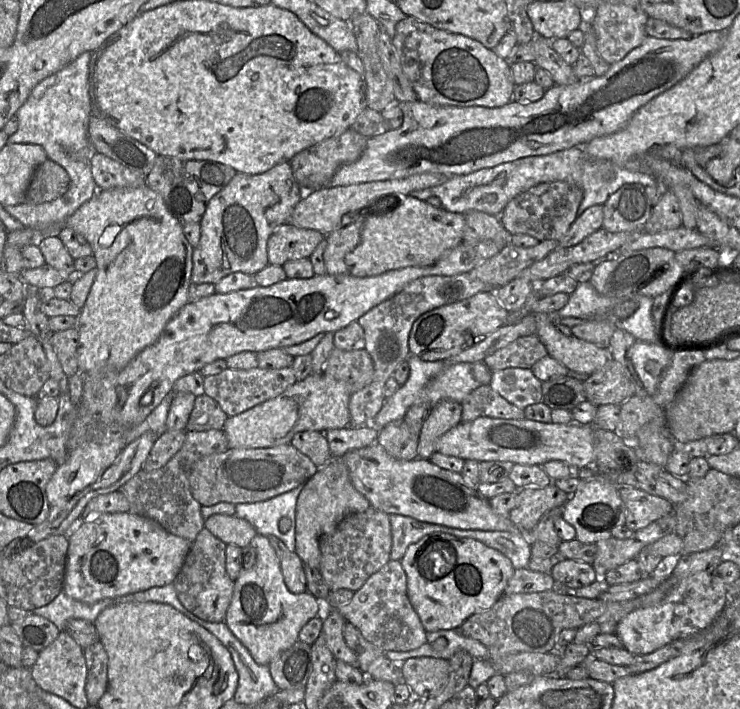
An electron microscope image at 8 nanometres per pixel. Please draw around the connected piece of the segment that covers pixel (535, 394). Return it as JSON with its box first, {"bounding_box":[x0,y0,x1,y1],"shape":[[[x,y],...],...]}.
{"bounding_box":[489,368,542,410],"shape":[[[505,368],[492,371],[489,387],[512,405],[524,410],[527,406],[542,402],[542,382],[530,369]]]}

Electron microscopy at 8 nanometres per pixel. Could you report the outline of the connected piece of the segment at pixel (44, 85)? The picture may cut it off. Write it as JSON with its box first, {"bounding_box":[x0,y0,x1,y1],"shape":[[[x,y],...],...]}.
{"bounding_box":[3,52,98,238],"shape":[[[84,52],[63,69],[39,82],[16,112],[18,129],[7,139],[8,144],[42,146],[48,159],[59,164],[70,177],[68,190],[51,202],[3,206],[24,227],[41,232],[43,238],[57,236],[65,220],[98,190],[89,164],[89,158],[94,152],[88,137],[88,123],[92,115],[90,60],[91,52]]]}

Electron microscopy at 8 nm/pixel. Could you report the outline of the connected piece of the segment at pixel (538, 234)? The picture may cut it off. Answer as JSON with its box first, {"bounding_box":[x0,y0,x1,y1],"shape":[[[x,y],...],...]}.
{"bounding_box":[499,181,583,241],"shape":[[[555,181],[538,184],[519,194],[505,206],[499,219],[512,235],[529,235],[539,241],[562,239],[578,217],[583,191],[574,184]]]}

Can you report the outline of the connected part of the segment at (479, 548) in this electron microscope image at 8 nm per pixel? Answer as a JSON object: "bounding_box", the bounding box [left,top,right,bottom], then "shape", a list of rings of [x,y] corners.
{"bounding_box":[400,533,515,632],"shape":[[[446,533],[427,535],[409,545],[400,563],[406,574],[409,600],[427,632],[458,629],[471,615],[491,608],[505,593],[515,571],[511,561],[499,551],[477,540]]]}

